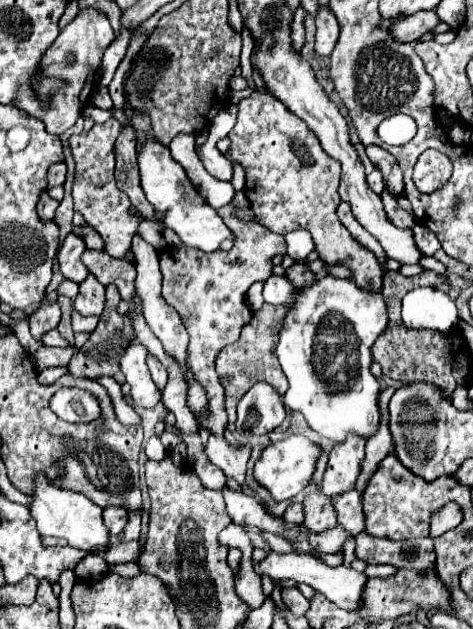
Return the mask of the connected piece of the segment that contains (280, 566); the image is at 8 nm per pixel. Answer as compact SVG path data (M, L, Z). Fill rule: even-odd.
M269 552L263 562L253 564L253 570L257 572L257 576L269 576L271 580L291 578L295 582L305 582L313 590L317 590L325 598L329 598L333 604L337 604L339 608L345 608L349 612L355 612L355 606L359 606L359 592L363 592L363 582L367 580L367 576L363 572L355 572L353 568L347 568L347 566L331 568L321 558L317 558L309 552L291 552L291 554Z

